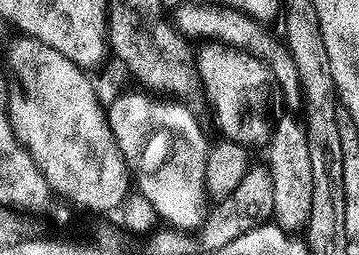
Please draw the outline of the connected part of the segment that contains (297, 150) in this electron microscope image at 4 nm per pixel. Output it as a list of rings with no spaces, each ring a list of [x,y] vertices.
[[[279,119],[275,122],[270,142],[267,144],[266,166],[272,174],[274,205],[271,218],[283,231],[291,232],[292,227],[307,228],[310,217],[310,197],[314,197],[314,181],[310,173],[310,149],[306,133],[299,122]]]

